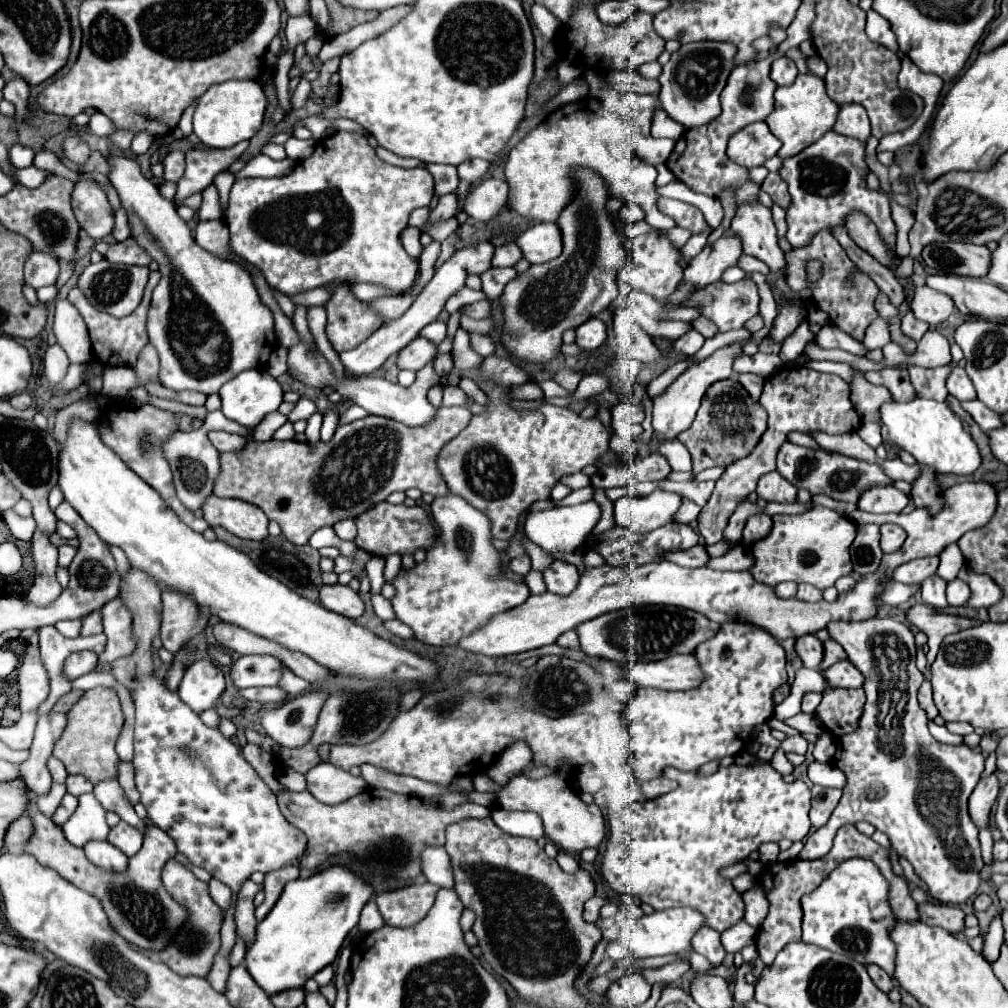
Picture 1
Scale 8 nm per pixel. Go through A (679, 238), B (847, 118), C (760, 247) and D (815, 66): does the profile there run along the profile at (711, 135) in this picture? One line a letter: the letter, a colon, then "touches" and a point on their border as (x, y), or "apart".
A: apart
B: apart
C: touches (747, 200)
D: apart

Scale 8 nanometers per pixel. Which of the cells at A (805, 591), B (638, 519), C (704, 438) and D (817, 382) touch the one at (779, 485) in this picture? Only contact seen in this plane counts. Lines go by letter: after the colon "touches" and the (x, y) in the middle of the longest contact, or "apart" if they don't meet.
A: apart
B: apart
C: apart
D: touches (761, 476)

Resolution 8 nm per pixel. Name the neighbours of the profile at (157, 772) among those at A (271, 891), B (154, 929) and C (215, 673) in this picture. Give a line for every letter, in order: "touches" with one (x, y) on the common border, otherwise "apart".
A: touches (282, 868)
B: touches (168, 836)
C: touches (186, 704)

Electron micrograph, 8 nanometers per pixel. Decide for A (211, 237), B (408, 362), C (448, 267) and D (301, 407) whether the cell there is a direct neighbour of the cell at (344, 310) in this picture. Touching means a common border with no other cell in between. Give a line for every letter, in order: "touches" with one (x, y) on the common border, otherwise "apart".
A: apart
B: apart
C: touches (361, 342)
D: apart

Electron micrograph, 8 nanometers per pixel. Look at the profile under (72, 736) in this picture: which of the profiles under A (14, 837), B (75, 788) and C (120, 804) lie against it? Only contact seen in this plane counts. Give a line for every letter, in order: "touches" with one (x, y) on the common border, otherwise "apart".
A: apart
B: touches (84, 776)
C: touches (104, 779)

